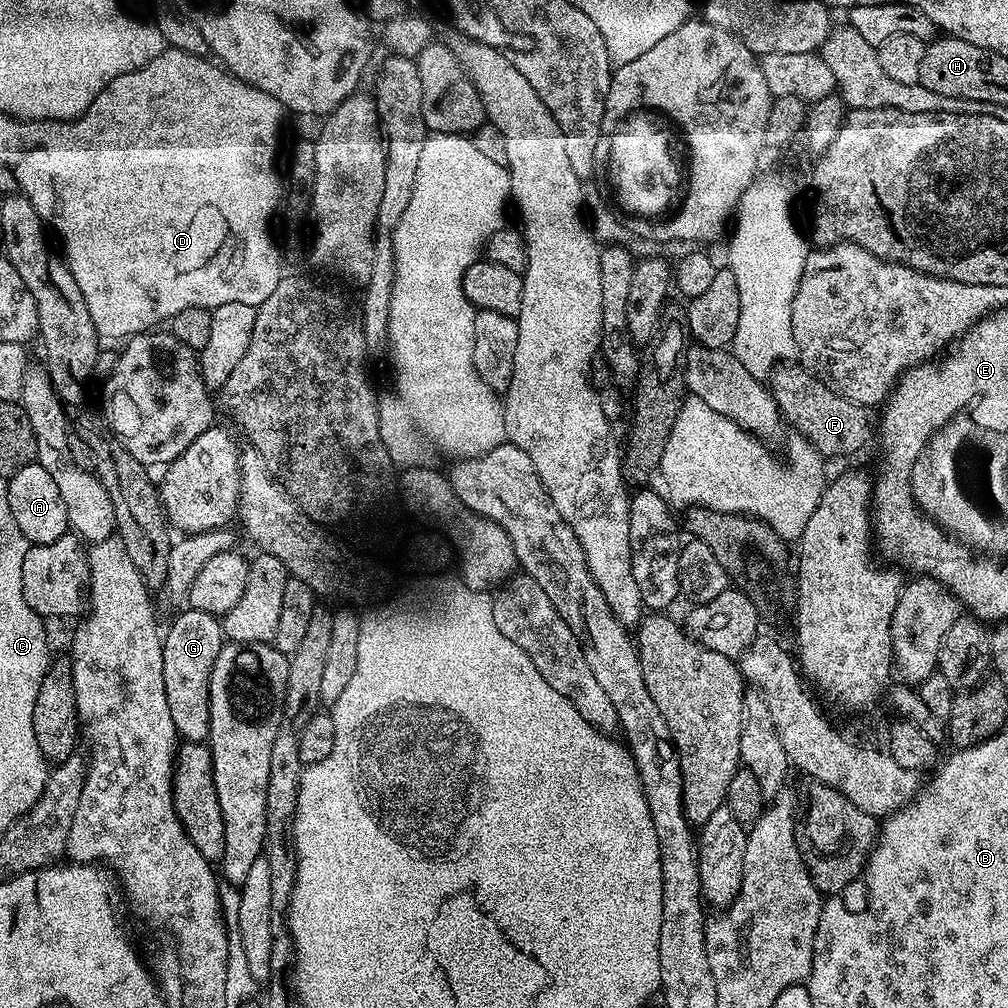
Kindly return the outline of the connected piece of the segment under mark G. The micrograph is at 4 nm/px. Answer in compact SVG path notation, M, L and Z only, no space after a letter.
M185 607L166 628L162 639L162 680L166 682L166 702L170 705L170 716L174 718L176 733L181 741L189 744L203 744L210 734L210 674L218 654L224 649L226 637L221 617L206 614L206 610Z

